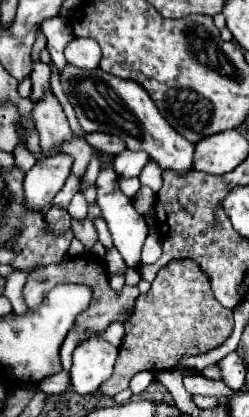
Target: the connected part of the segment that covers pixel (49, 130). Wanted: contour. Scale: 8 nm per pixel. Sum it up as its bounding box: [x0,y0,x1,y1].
[33,89,73,151]

